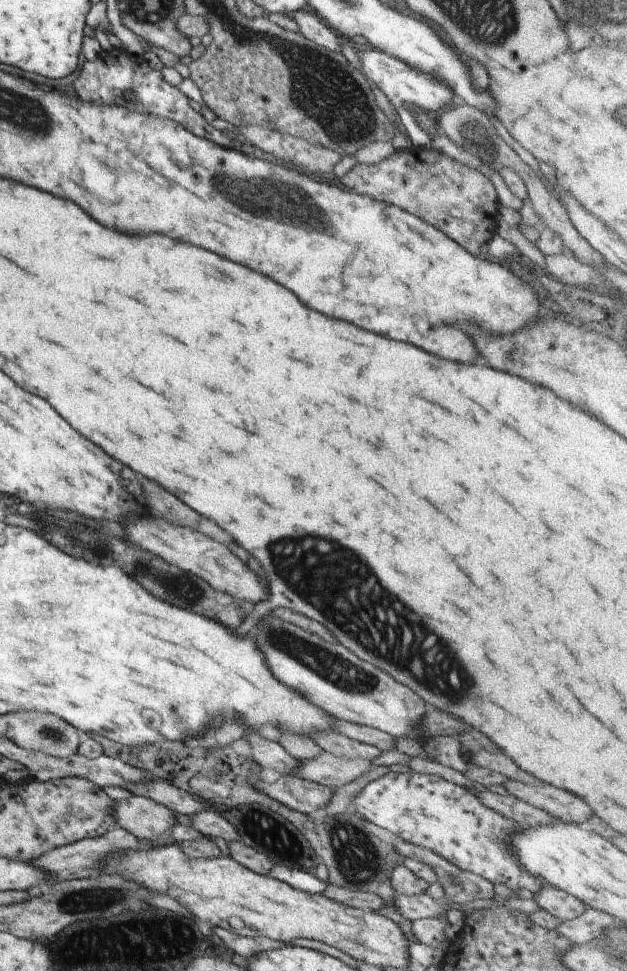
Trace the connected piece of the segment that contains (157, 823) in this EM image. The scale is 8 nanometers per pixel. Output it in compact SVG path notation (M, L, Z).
M133 795L126 800L114 800L115 826L119 825L127 832L134 834L138 839L155 840L168 835L170 829L176 824L175 813L166 806L151 800L150 798Z

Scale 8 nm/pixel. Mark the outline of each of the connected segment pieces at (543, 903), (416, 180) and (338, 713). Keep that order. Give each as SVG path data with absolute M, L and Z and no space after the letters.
M551 886L541 888L534 894L533 900L540 909L561 921L578 917L585 912L587 907L573 895Z
M412 146L409 152L394 152L377 164L355 163L339 181L357 194L374 198L415 215L461 245L465 252L480 255L494 234L497 198L491 181L445 155Z
M269 614L261 618L265 624L258 626L254 636L255 646L266 658L271 674L277 676L283 684L335 719L373 727L394 738L417 739L421 735L419 722L429 708L425 708L423 700L413 696L409 688L393 680L387 672L381 672L365 660L359 660L341 644L329 644L300 627L272 618Z

